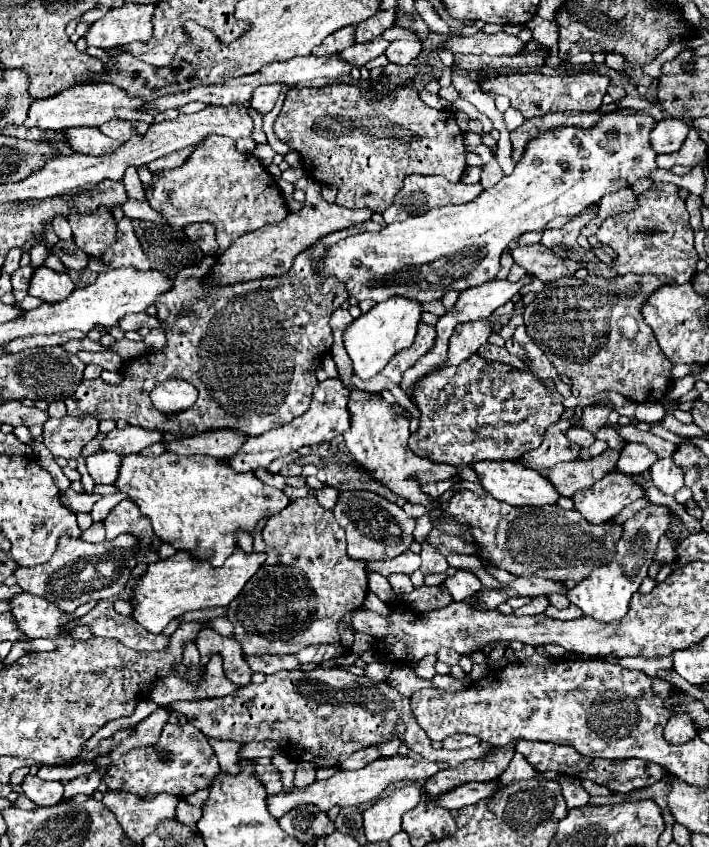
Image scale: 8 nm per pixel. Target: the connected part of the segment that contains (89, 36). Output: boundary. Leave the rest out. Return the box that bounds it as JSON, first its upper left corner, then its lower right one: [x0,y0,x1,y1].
[85,3,155,49]

